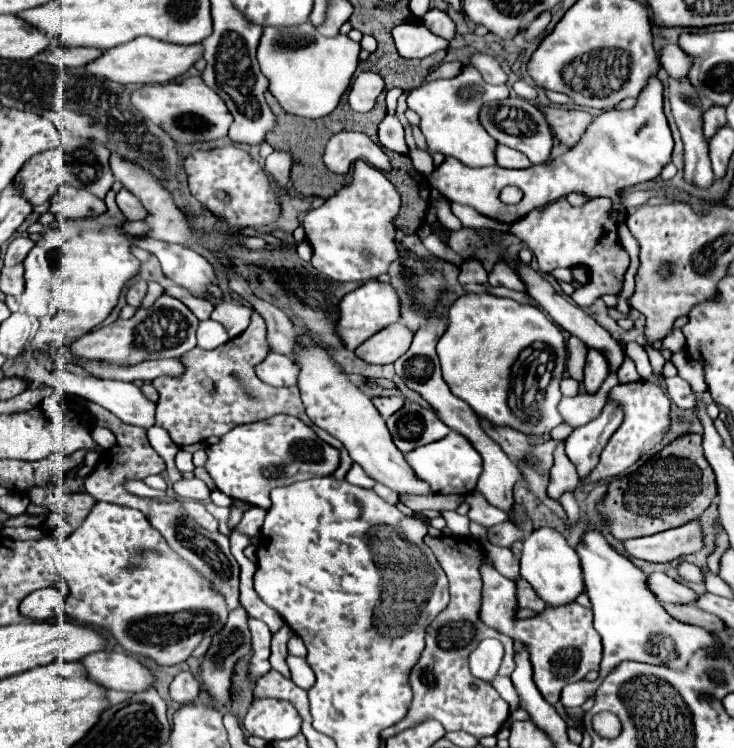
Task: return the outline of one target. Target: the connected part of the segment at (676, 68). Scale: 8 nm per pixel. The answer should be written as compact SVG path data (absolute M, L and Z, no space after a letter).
M668 44L660 50L660 62L670 76L686 76L690 68L690 60L686 60L686 54L676 44Z

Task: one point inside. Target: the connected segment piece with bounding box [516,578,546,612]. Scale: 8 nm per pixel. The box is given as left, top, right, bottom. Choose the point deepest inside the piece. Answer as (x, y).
(525, 595)

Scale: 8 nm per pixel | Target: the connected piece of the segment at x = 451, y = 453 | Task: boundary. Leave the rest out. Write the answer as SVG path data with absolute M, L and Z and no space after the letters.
M450 432L438 442L418 446L416 450L404 454L404 460L414 470L414 476L424 480L434 494L468 494L476 488L476 482L482 474L482 456L458 432Z

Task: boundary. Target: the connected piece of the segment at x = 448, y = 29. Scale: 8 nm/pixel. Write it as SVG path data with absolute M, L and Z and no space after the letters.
M430 8L422 16L422 24L428 30L432 30L434 34L438 34L438 36L442 36L446 40L454 40L454 36L456 36L456 26L454 26L452 18L444 10L440 10L440 8Z

